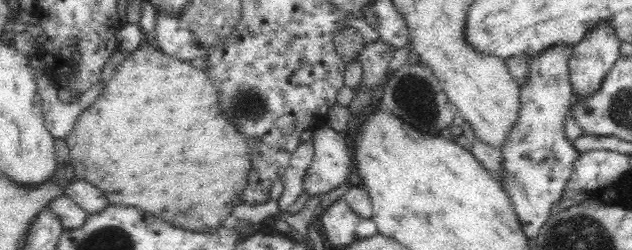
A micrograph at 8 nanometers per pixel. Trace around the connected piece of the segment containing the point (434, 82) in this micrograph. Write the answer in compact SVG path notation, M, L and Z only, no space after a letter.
M405 63L397 71L390 73L386 84L381 88L379 103L385 112L398 116L423 134L449 135L453 120L459 115L457 107L445 94L441 81L422 63Z

